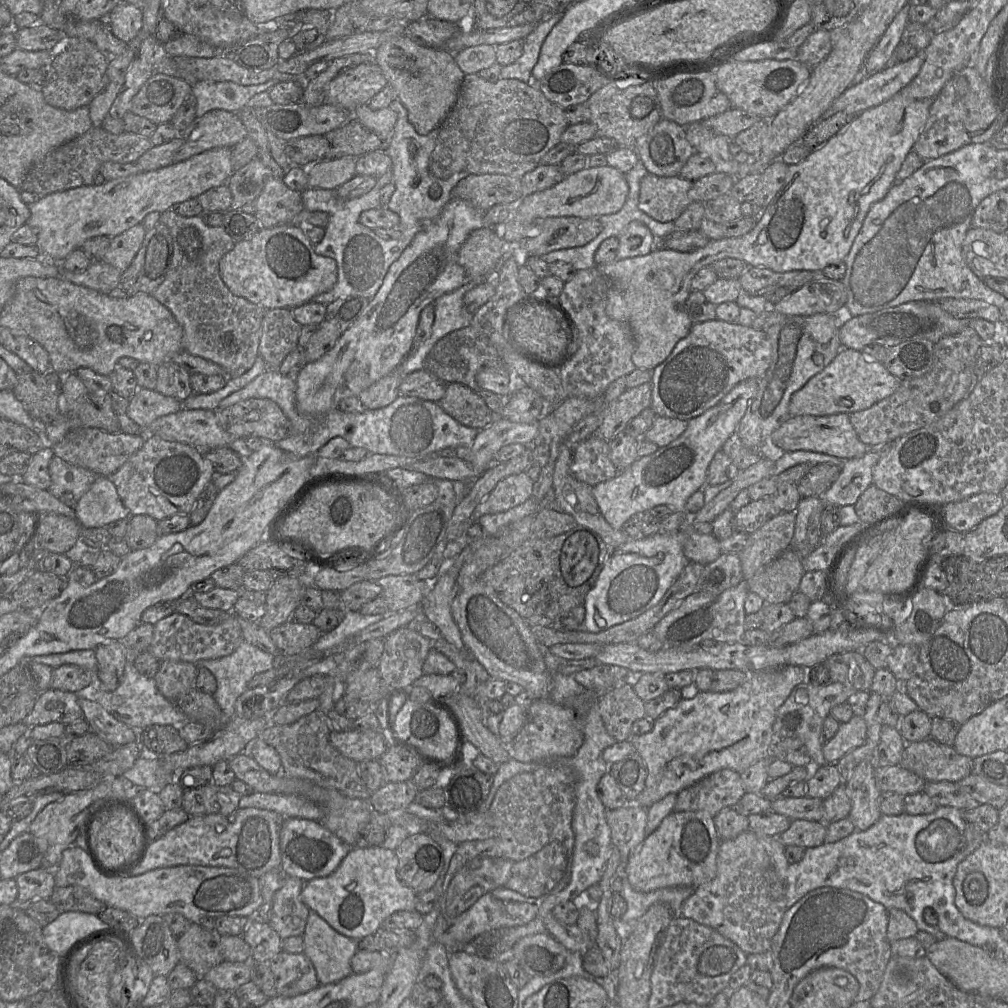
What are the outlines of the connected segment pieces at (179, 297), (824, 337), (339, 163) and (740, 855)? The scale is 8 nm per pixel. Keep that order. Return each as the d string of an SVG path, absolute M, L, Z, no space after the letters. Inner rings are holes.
M168 210L160 215L173 239L173 257L165 280L152 296L170 310L183 328L184 351L222 367L227 377L249 370L258 357L262 320L266 310L233 295L219 273L221 258L231 251L234 240L225 229L208 226L202 217L185 217Z
M819 313L787 317L766 330L772 346L772 359L764 376L759 378L757 392L749 400L736 430L744 446L758 450L763 458L772 458L770 436L790 417L791 396L830 364L843 348L839 338L840 323L837 314Z
M358 157L322 159L307 168L309 188L335 189L356 175Z
M747 830L730 840L721 840L716 860L717 874L714 879L695 888L682 904L679 915L711 927L734 942L746 955L769 951L777 933L786 905L786 882L781 880L764 845L752 830Z

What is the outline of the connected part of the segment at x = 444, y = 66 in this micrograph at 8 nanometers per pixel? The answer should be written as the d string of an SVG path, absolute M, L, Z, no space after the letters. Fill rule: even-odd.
M401 35L383 43L370 54L406 108L408 120L415 131L419 135L427 135L438 129L453 108L465 76L454 59L454 53L419 45Z

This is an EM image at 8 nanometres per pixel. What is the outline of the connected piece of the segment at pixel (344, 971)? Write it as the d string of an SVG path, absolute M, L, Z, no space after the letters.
M311 910L302 936L303 953L314 965L319 984L335 983L353 973L351 958L359 949L358 940L340 934Z

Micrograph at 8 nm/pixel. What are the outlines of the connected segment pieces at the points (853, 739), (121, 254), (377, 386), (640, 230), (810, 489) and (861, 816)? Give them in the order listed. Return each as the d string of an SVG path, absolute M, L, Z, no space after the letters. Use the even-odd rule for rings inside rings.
M853 715L848 722L840 723L835 736L823 746L826 764L837 763L845 754L863 745L867 725L863 717Z
M140 223L111 238L109 249L101 261L114 266L123 273L139 251L145 234L143 223Z
M400 366L363 390L358 399L366 409L383 408L399 395L398 388L404 379Z
M639 221L630 222L618 237L619 246L615 261L644 256L654 248L654 237L650 230Z
M820 463L811 467L797 483L801 497L821 497L840 473L841 466L831 463Z
M866 759L852 771L847 783L847 793L851 799L849 819L858 831L864 831L882 816L880 811L881 791L876 785L875 759Z

